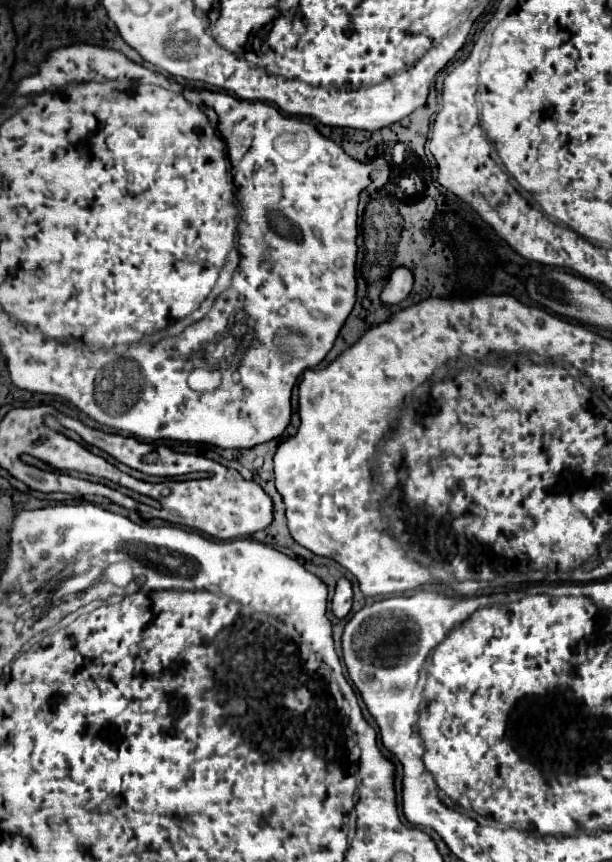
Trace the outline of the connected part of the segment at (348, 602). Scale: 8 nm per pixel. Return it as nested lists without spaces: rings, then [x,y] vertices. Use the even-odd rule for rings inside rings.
[[[340,578],[336,584],[336,594],[332,598],[332,612],[336,618],[344,618],[352,608],[352,584]]]

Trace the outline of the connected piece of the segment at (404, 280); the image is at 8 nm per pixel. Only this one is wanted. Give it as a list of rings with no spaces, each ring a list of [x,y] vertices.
[[[396,268],[386,280],[386,286],[380,294],[380,304],[388,310],[396,310],[400,302],[404,302],[412,290],[414,278],[408,268]]]

